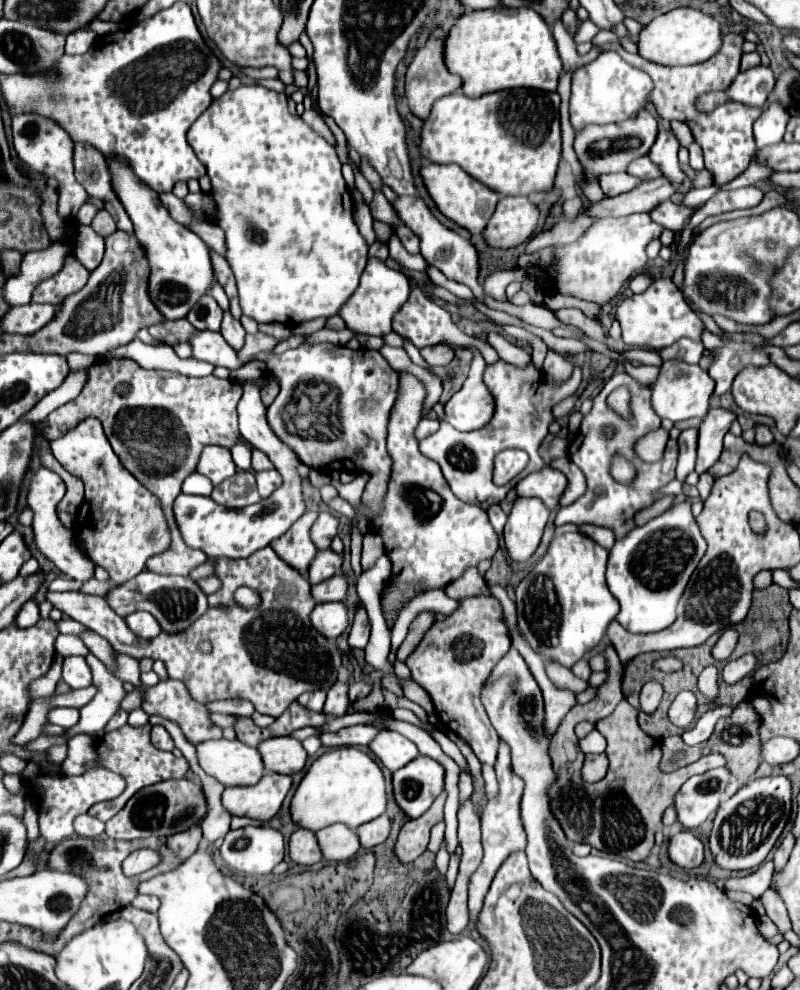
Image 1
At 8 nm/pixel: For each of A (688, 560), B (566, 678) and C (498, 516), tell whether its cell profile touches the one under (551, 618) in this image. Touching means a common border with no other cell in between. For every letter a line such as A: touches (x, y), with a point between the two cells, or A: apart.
A: touches (608, 586)
B: touches (557, 663)
C: apart

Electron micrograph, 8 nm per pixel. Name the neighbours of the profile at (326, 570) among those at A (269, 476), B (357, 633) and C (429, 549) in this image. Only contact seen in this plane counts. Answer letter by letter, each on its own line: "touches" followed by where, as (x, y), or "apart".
A: apart
B: apart
C: apart

